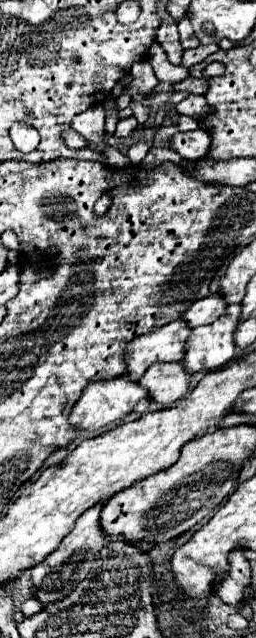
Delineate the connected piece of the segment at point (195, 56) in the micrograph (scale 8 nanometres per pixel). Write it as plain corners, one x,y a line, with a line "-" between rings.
207,44
207,46
197,46
197,48
191,48
191,50
185,50
185,54
183,54
183,66
191,68
193,64
203,62
209,54
213,54
217,50
219,50
217,44

